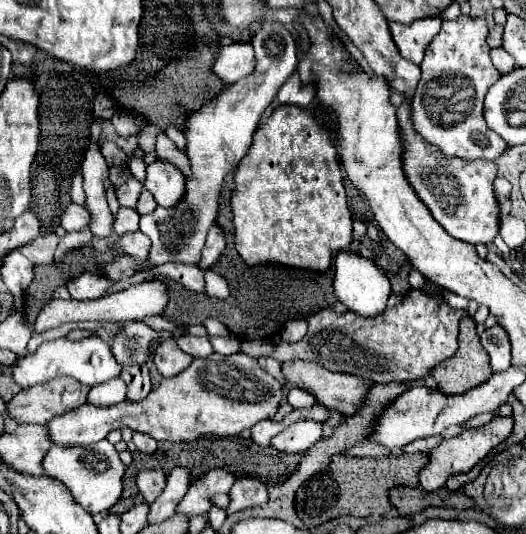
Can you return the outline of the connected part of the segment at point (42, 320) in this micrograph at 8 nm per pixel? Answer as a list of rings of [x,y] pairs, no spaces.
[[[144,281],[138,285],[132,285],[124,291],[100,297],[100,299],[92,299],[92,301],[62,301],[62,299],[52,299],[44,305],[44,309],[40,311],[36,323],[34,323],[34,331],[48,331],[52,327],[60,327],[64,323],[70,321],[132,321],[132,319],[142,319],[146,315],[162,315],[164,307],[168,303],[168,293],[166,293],[166,285],[162,281]]]

